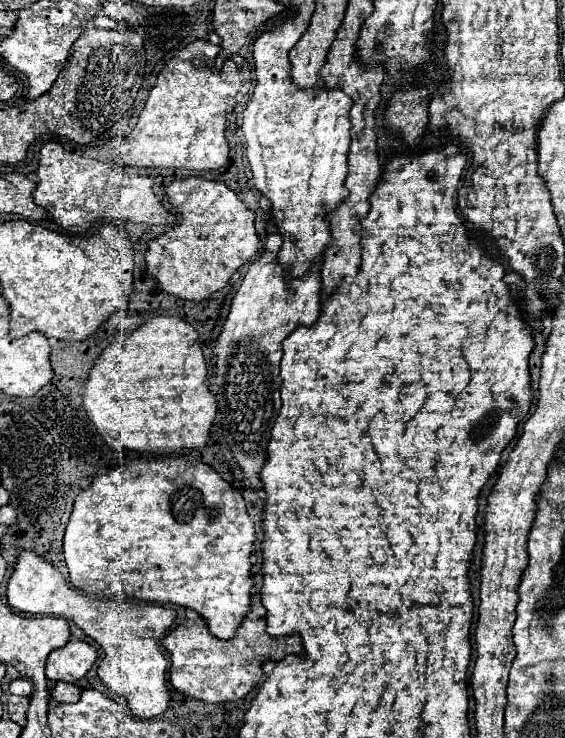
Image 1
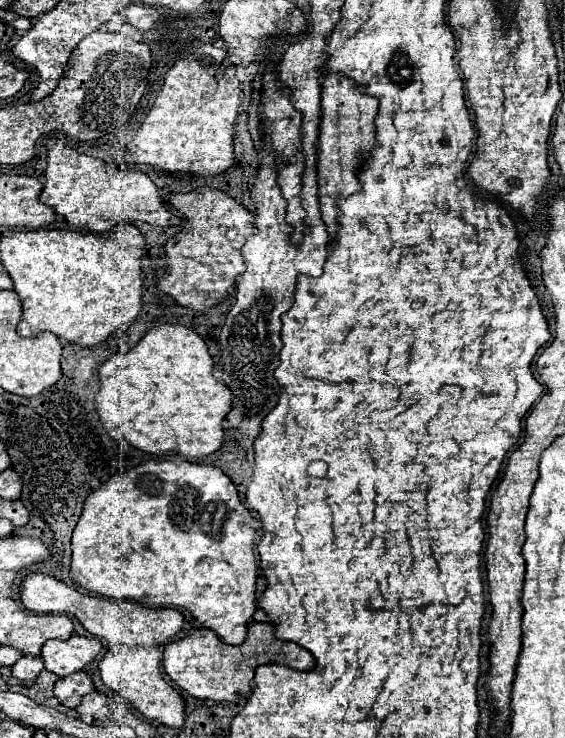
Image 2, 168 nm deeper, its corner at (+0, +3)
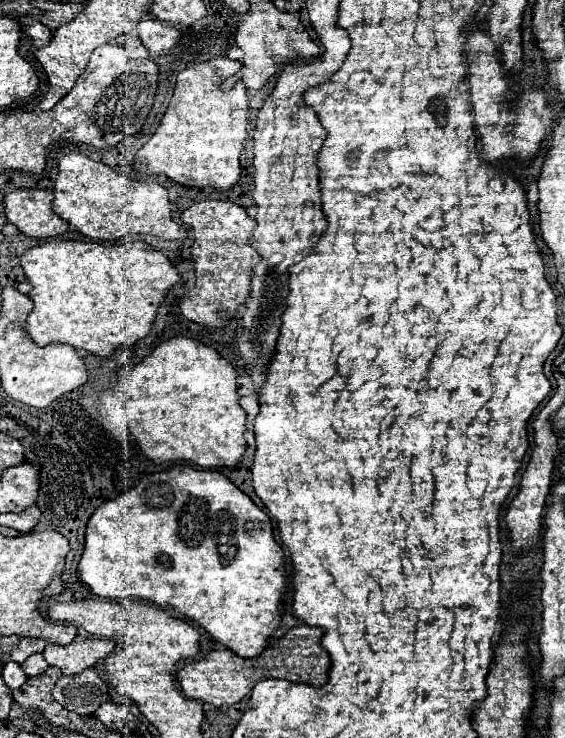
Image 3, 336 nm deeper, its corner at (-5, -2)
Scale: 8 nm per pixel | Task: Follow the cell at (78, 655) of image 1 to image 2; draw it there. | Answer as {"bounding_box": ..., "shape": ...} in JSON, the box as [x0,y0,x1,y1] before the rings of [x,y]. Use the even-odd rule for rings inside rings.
{"bounding_box":[41,635,101,677],"shape":[[[73,635],[67,641],[49,639],[43,645],[41,657],[45,669],[55,673],[57,677],[71,675],[75,671],[83,671],[101,651],[101,643],[97,639],[87,639]]]}

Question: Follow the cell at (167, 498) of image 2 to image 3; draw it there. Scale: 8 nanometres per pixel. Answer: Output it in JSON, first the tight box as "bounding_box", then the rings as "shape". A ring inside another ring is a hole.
{"bounding_box":[78,464,288,658],"shape":[[[180,464],[174,466],[174,470],[148,476],[136,488],[104,502],[92,514],[78,572],[82,582],[100,598],[142,598],[158,606],[170,604],[174,612],[206,628],[216,642],[224,644],[234,654],[254,658],[262,654],[278,628],[280,604],[288,590],[286,566],[284,550],[274,540],[268,514],[262,512],[250,496],[238,490],[220,472]]]}

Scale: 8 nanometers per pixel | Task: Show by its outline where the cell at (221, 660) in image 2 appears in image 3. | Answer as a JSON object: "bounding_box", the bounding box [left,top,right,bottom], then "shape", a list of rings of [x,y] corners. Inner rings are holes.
{"bounding_box":[178,626,330,706],"shape":[[[296,626],[292,630],[288,630],[288,634],[280,640],[274,640],[258,658],[240,658],[236,656],[232,650],[212,650],[204,660],[198,662],[190,662],[186,666],[182,666],[178,670],[178,682],[182,686],[182,692],[192,698],[192,700],[202,700],[208,702],[212,706],[222,706],[222,704],[236,704],[240,700],[244,700],[250,692],[252,686],[262,680],[262,678],[284,678],[290,682],[300,682],[300,684],[310,684],[310,686],[324,686],[328,682],[328,670],[330,670],[330,660],[328,660],[328,652],[322,648],[320,640],[322,640],[324,630],[322,628],[314,628],[314,626]]]}

